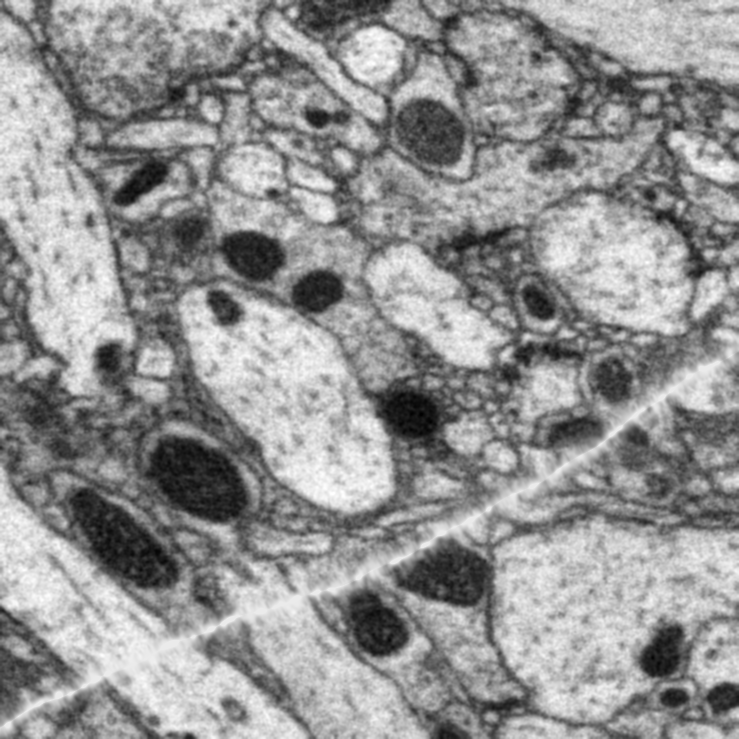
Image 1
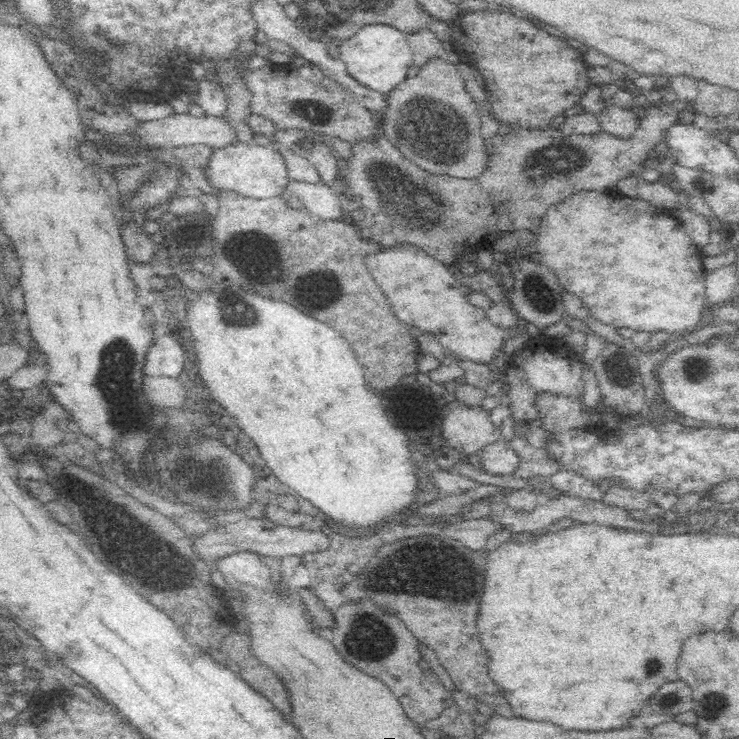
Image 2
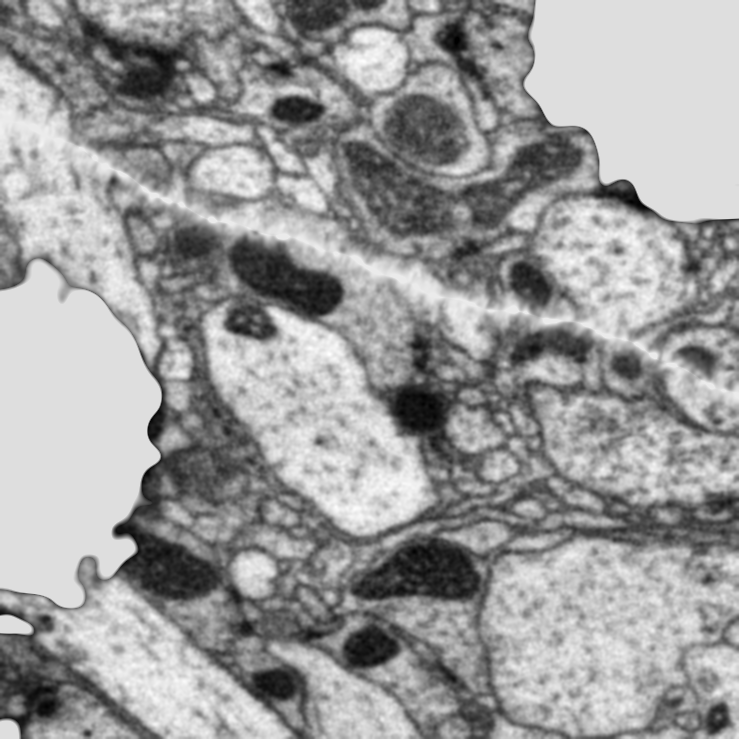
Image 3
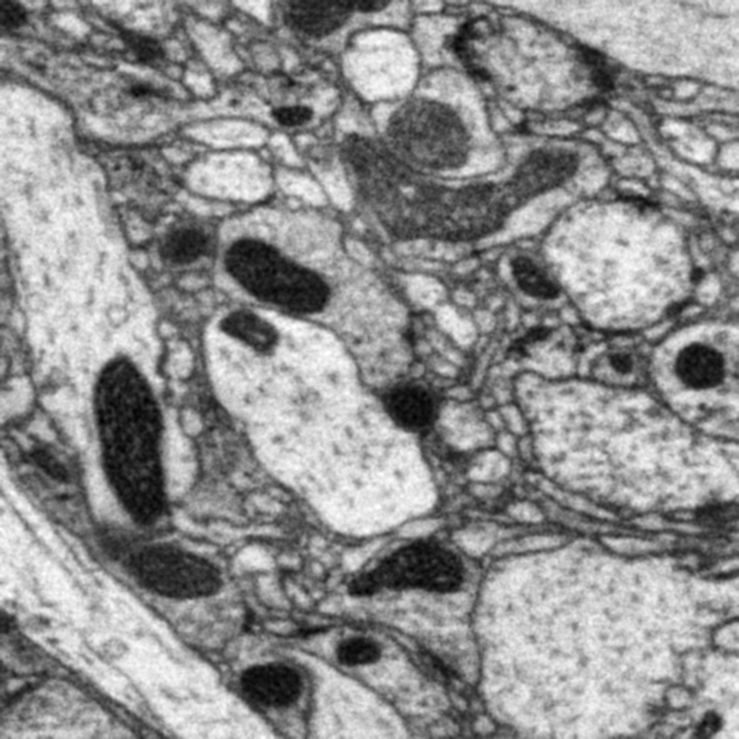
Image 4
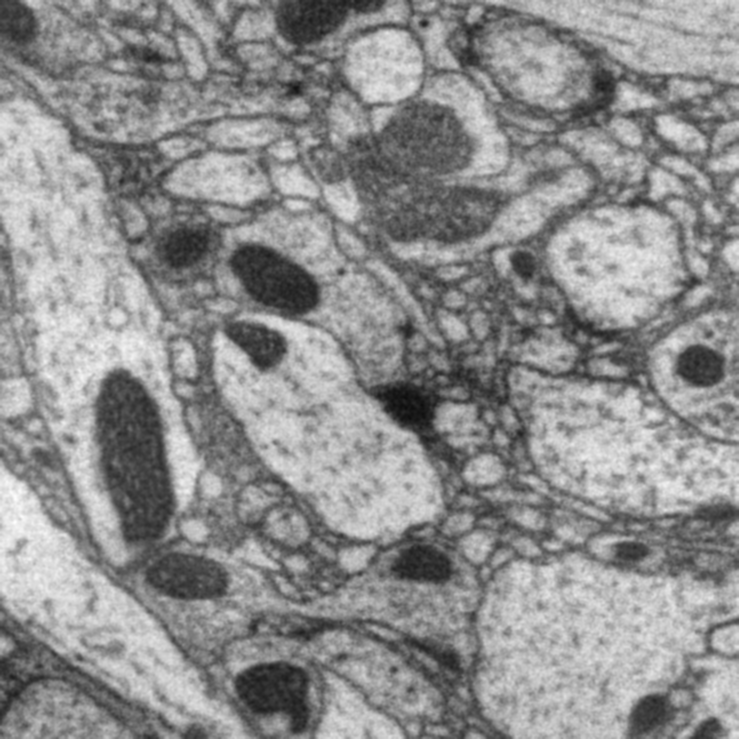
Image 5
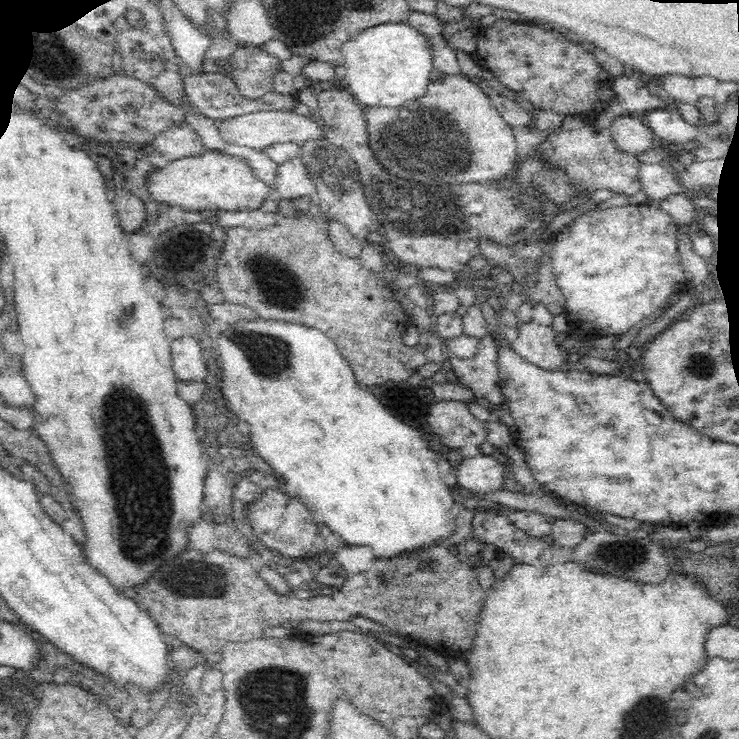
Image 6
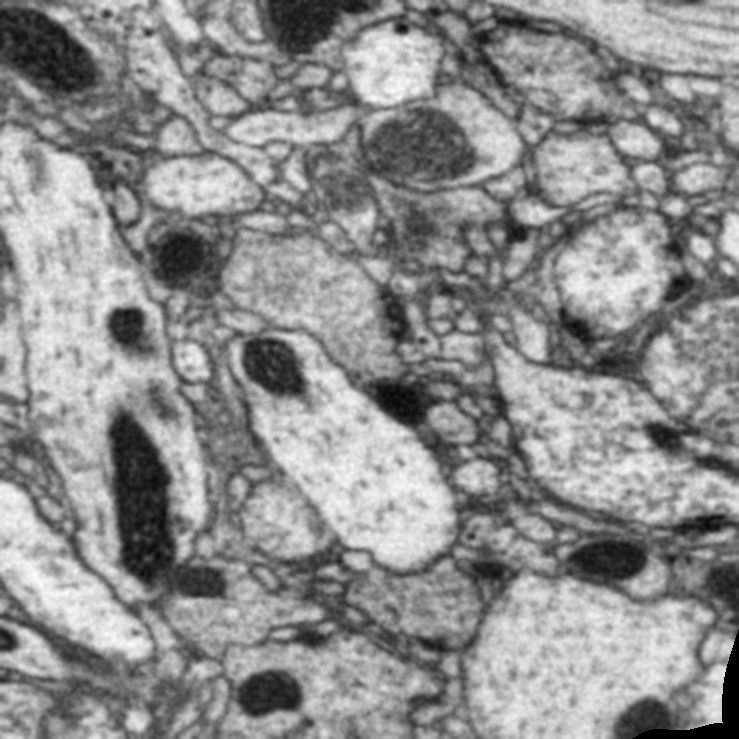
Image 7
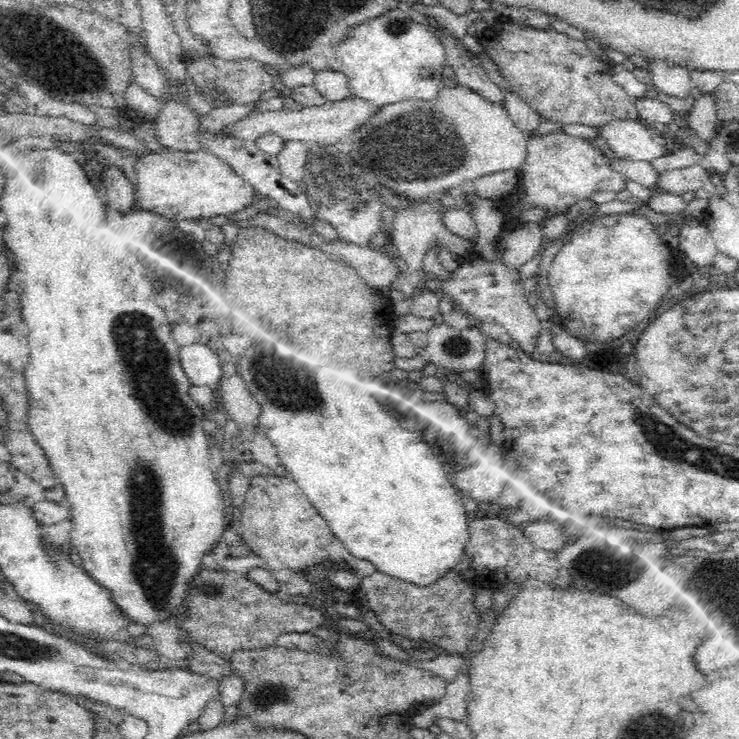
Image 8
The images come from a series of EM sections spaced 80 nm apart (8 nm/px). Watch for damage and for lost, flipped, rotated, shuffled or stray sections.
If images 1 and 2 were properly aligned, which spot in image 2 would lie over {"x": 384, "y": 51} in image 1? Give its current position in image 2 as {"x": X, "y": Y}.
{"x": 389, "y": 49}

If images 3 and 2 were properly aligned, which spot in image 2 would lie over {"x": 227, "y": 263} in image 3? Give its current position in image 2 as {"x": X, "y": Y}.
{"x": 221, "y": 261}

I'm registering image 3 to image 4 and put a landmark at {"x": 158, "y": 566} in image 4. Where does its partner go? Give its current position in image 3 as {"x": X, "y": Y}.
{"x": 164, "y": 568}

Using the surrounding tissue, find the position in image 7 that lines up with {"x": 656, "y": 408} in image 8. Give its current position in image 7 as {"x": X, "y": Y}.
{"x": 660, "y": 411}

